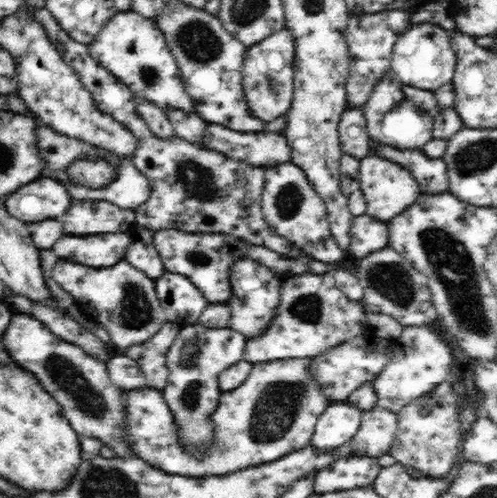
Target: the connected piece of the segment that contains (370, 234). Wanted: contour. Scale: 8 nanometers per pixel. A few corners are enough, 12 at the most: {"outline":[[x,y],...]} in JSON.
{"outline":[[353,216],[349,252],[356,260],[388,247],[388,224]]}

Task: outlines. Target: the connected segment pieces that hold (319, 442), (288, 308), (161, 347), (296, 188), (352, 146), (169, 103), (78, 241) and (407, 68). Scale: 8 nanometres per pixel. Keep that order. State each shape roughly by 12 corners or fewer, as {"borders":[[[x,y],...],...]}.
{"borders":[[[331,403],[317,418],[310,446],[332,450],[360,429],[362,409]],[[332,272],[287,277],[252,364],[307,359],[364,334]],[[167,321],[148,340],[118,351],[140,365],[146,387],[164,390],[166,352],[179,330]],[[292,162],[266,167],[263,217],[316,260],[345,252],[323,197]],[[347,107],[338,126],[341,149],[362,159],[373,143],[363,107]],[[117,13],[89,47],[138,100],[195,113],[163,33]],[[126,234],[64,236],[60,259],[97,270],[120,261]],[[413,24],[396,41],[391,70],[436,91],[453,80],[448,31]]]}

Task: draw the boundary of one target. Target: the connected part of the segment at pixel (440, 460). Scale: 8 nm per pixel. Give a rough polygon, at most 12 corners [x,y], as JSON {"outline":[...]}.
{"outline":[[446,382],[405,405],[388,454],[446,478],[460,466],[459,396]]}

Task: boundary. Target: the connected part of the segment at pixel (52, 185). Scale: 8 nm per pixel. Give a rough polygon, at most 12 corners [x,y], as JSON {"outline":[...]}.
{"outline":[[40,176],[7,195],[4,205],[28,224],[70,208],[59,180]]}

